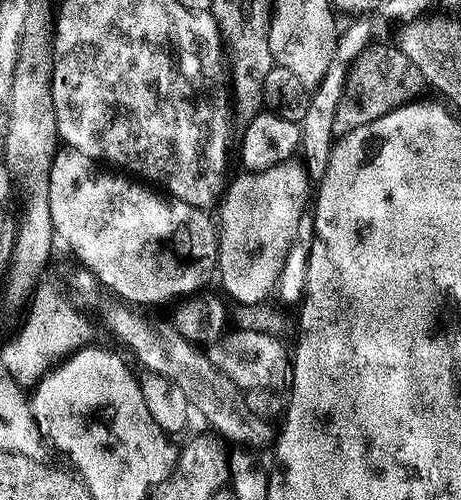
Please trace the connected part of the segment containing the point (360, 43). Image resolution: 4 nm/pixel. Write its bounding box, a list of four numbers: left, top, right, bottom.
[299,20,384,178]

